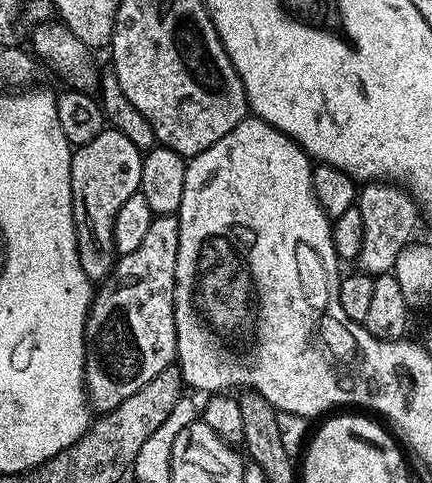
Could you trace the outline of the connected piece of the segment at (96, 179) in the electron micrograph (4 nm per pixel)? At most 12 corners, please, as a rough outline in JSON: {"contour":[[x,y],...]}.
{"contour":[[105,127],[71,155],[81,267],[117,264],[114,227],[139,192],[143,153]]}

